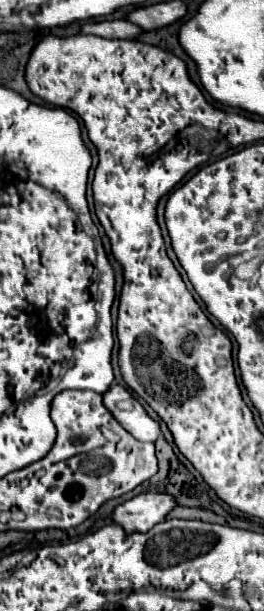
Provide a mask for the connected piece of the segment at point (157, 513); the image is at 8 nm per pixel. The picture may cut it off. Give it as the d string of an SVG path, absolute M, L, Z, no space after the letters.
M145 492L119 504L113 512L113 520L121 524L127 534L147 532L155 524L163 522L175 506L177 506L177 500L171 494Z

